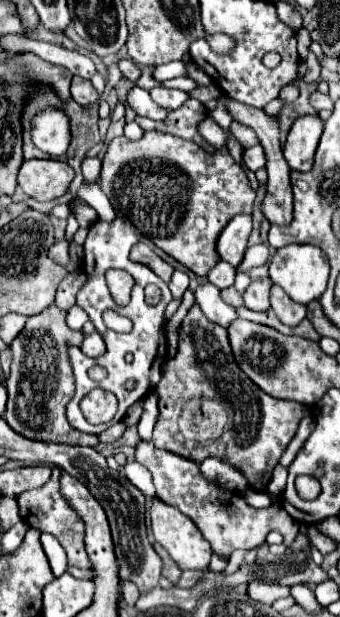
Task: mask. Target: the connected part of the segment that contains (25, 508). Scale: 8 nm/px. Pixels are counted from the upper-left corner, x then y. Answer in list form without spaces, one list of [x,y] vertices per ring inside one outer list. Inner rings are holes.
[[[54,467],[52,469],[52,477],[50,477],[50,481],[44,487],[38,487],[38,489],[32,489],[32,491],[24,491],[24,493],[20,493],[16,497],[18,507],[20,507],[20,517],[30,527],[42,529],[44,533],[52,533],[60,541],[60,545],[64,547],[64,551],[68,555],[68,565],[74,565],[74,567],[80,567],[80,569],[88,569],[90,567],[90,559],[88,559],[86,549],[84,549],[84,521],[78,517],[78,513],[60,495],[60,483],[58,483],[60,473],[62,473],[62,469]]]

